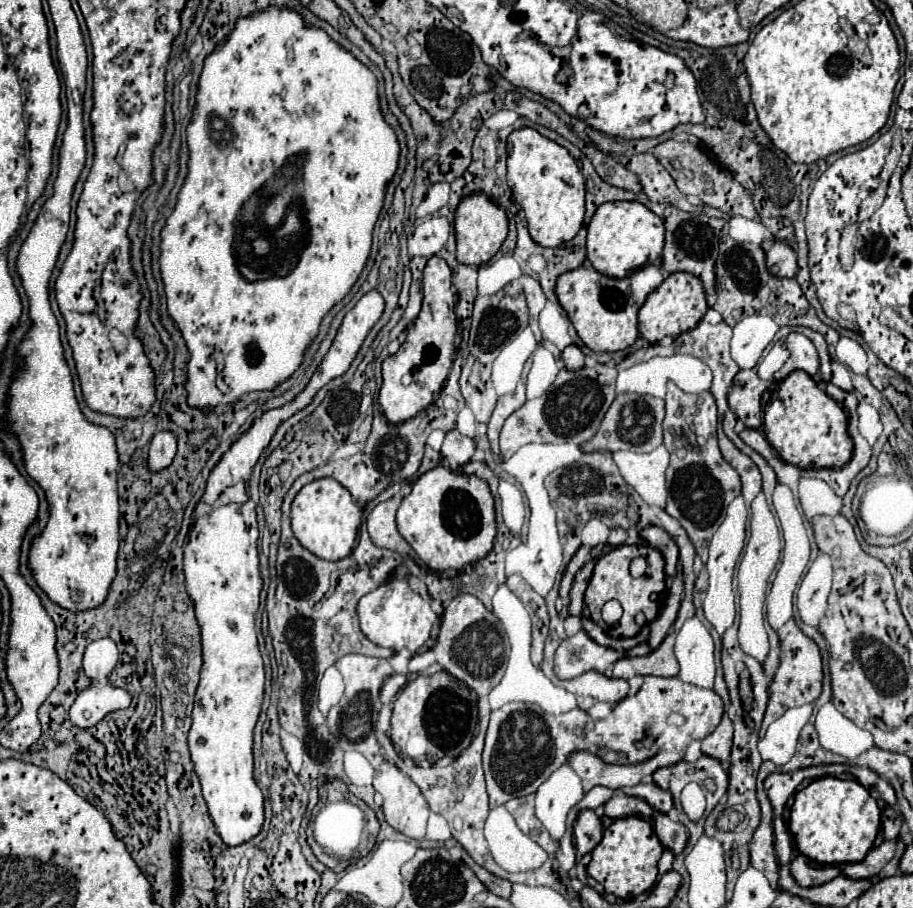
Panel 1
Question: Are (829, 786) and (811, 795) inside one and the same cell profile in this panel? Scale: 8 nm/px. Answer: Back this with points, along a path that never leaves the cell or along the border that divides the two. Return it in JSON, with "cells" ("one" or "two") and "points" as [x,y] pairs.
{"cells":"one","points":[[817,787]]}

